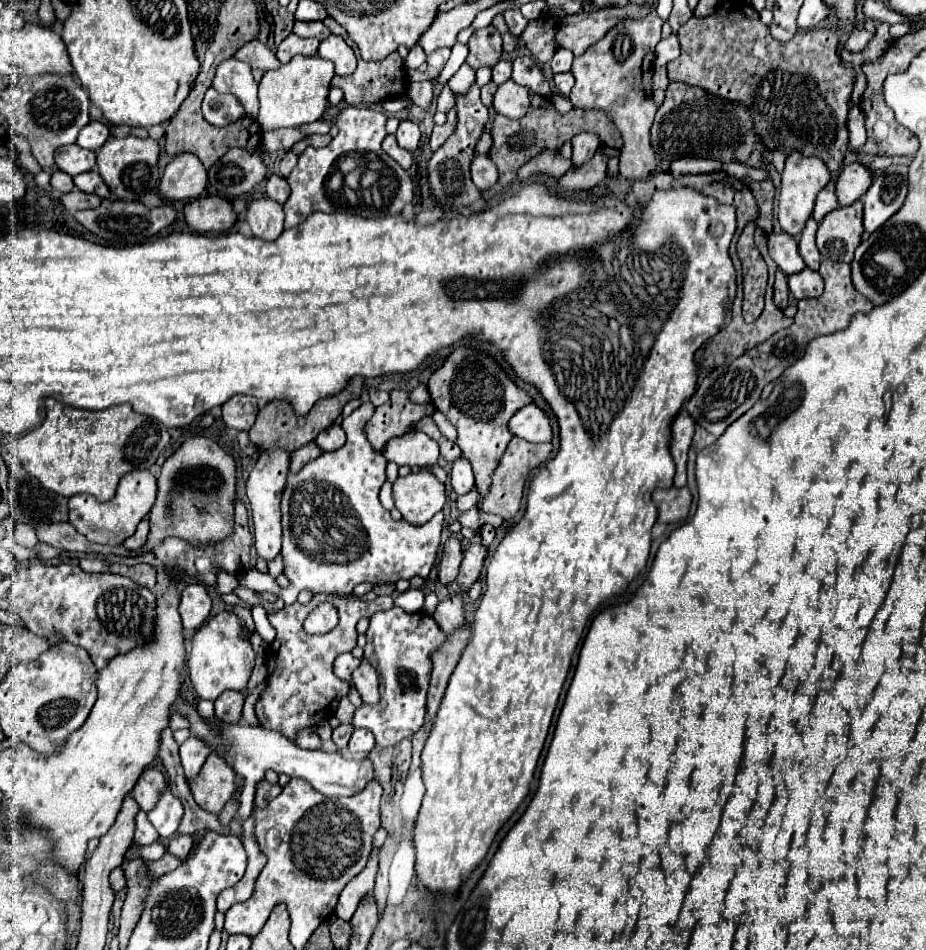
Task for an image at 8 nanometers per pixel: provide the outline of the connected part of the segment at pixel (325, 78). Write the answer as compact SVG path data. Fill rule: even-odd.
M294 56L288 64L282 64L274 72L264 72L260 80L260 112L257 120L263 131L279 128L296 128L300 124L316 122L322 118L328 106L330 80L334 78L334 64L320 56Z

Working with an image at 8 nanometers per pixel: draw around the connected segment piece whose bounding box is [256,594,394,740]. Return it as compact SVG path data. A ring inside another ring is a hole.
M316 594L306 605L295 602L282 608L280 612L268 614L270 624L278 634L266 654L266 688L256 702L256 716L260 720L260 726L278 730L286 738L294 740L300 728L316 726L320 720L330 718L336 712L340 698L344 698L350 690L348 682L334 676L334 658L342 652L350 652L356 646L356 624L362 616L374 616L378 610L390 610L392 606L394 600L390 596L376 596L374 600L348 600L335 595ZM325 601L333 603L337 608L338 626L320 636L308 634L302 626L304 620L318 604Z

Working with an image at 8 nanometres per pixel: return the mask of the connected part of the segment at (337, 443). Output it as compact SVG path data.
M332 424L332 426L328 426L326 430L322 430L322 432L316 436L314 442L318 444L318 448L320 448L322 452L334 452L334 450L338 450L338 448L344 446L344 440L346 440L344 430L342 430L340 426Z

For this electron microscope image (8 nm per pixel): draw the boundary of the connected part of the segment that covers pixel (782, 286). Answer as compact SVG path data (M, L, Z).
M776 270L776 282L774 282L774 302L780 310L788 306L788 278L782 270Z

